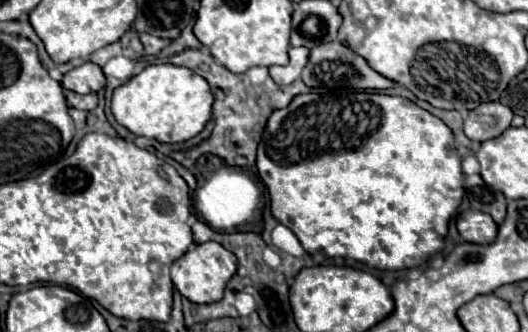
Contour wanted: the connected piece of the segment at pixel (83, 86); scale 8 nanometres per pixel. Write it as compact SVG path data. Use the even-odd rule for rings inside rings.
M86 61L80 67L74 67L72 71L68 71L62 79L62 85L70 91L86 95L86 93L98 93L106 85L106 79L102 69L96 63Z

